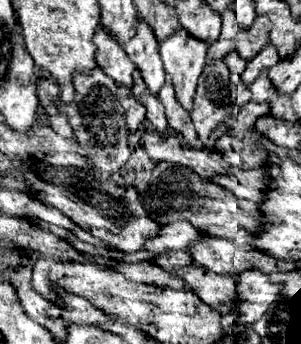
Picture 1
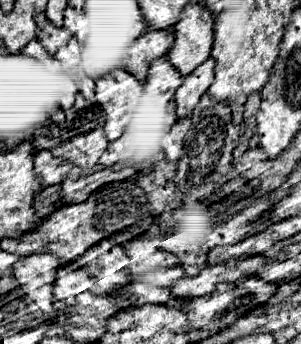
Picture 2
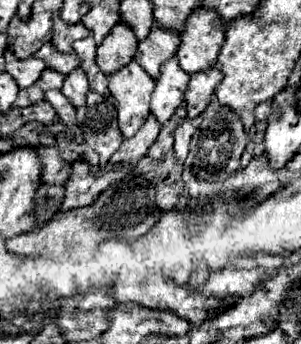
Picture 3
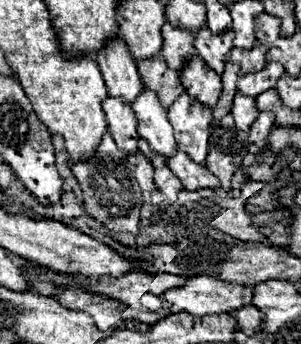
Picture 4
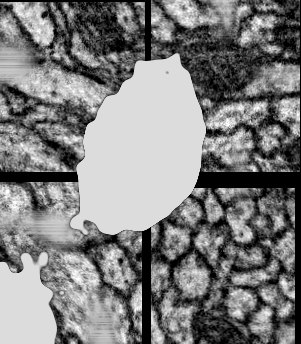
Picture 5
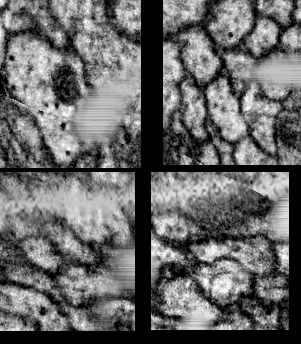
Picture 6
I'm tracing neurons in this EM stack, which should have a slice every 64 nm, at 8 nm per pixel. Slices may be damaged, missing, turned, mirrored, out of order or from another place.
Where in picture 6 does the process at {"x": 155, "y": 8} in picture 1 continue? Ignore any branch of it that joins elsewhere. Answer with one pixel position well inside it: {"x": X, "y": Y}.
{"x": 238, "y": 65}

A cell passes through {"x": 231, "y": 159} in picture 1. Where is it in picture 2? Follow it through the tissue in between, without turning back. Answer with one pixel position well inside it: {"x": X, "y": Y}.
{"x": 54, "y": 171}

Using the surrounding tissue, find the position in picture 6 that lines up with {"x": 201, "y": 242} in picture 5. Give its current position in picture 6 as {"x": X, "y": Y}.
{"x": 287, "y": 36}

